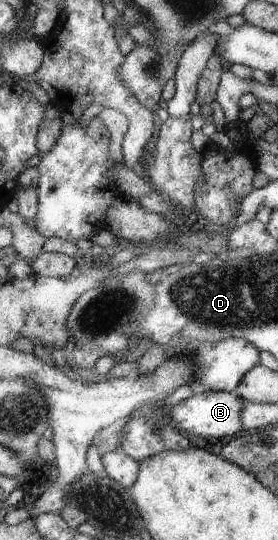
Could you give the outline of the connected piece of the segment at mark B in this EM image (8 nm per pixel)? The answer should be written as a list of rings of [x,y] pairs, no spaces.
[[[207,391],[196,394],[173,406],[171,418],[176,422],[180,431],[192,438],[196,436],[203,438],[227,438],[227,436],[235,436],[235,434],[245,430],[242,416],[245,405],[246,401],[235,391]]]

